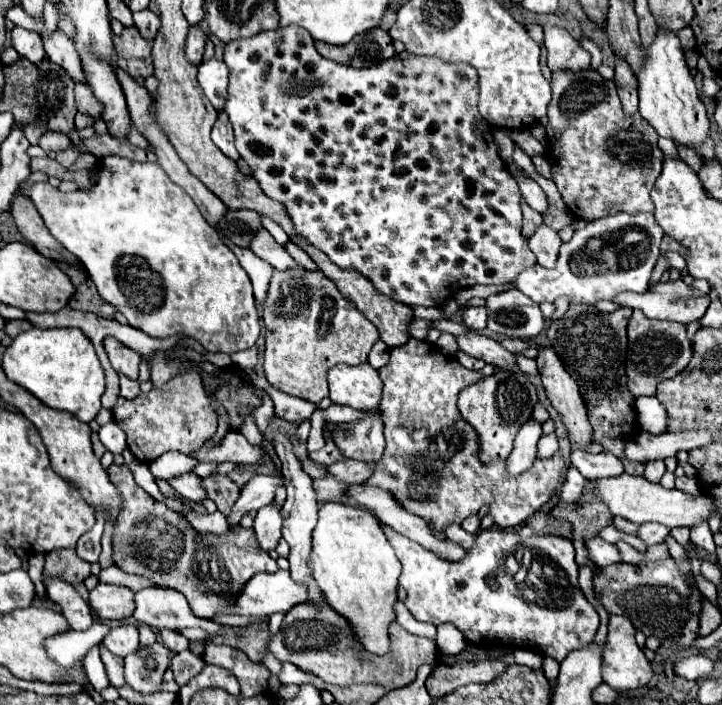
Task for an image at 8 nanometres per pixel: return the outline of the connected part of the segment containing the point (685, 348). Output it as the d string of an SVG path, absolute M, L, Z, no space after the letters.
M642 311L632 313L628 321L626 373L628 373L628 387L634 397L656 395L656 385L684 371L690 359L692 359L692 345L686 337L686 327L682 323L648 319Z

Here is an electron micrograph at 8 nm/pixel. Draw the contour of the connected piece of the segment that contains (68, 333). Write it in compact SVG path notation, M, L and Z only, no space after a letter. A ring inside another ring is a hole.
M30 329L22 331L6 349L2 359L2 369L10 381L30 391L34 397L38 397L44 405L60 411L68 411L76 415L80 421L90 423L96 413L100 411L100 397L104 393L104 369L94 353L92 343L88 343L88 337L82 331L76 329Z

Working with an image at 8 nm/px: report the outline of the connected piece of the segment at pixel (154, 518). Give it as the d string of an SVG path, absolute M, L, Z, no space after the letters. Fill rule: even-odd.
M110 465L108 475L110 475L112 483L116 483L116 487L120 487L120 491L124 495L124 507L120 511L118 529L112 539L116 565L120 569L124 569L126 573L144 575L144 577L152 579L154 583L158 583L160 587L170 587L170 589L180 591L188 599L188 605L196 617L210 619L214 615L222 615L222 613L230 611L234 607L240 591L244 589L244 583L248 583L248 579L252 579L256 573L262 573L262 571L264 573L278 571L276 561L264 549L260 549L260 545L256 543L252 529L242 529L238 525L238 527L230 527L228 535L202 535L192 529L192 525L186 521L186 517L182 513L168 509L162 501L156 501L152 495L148 495L134 481L134 475L128 469L128 465Z

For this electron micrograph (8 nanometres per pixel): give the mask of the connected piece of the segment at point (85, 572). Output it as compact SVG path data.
M74 547L56 549L56 551L46 553L44 573L64 577L68 583L76 585L76 583L84 581L90 575L90 563L80 559Z

